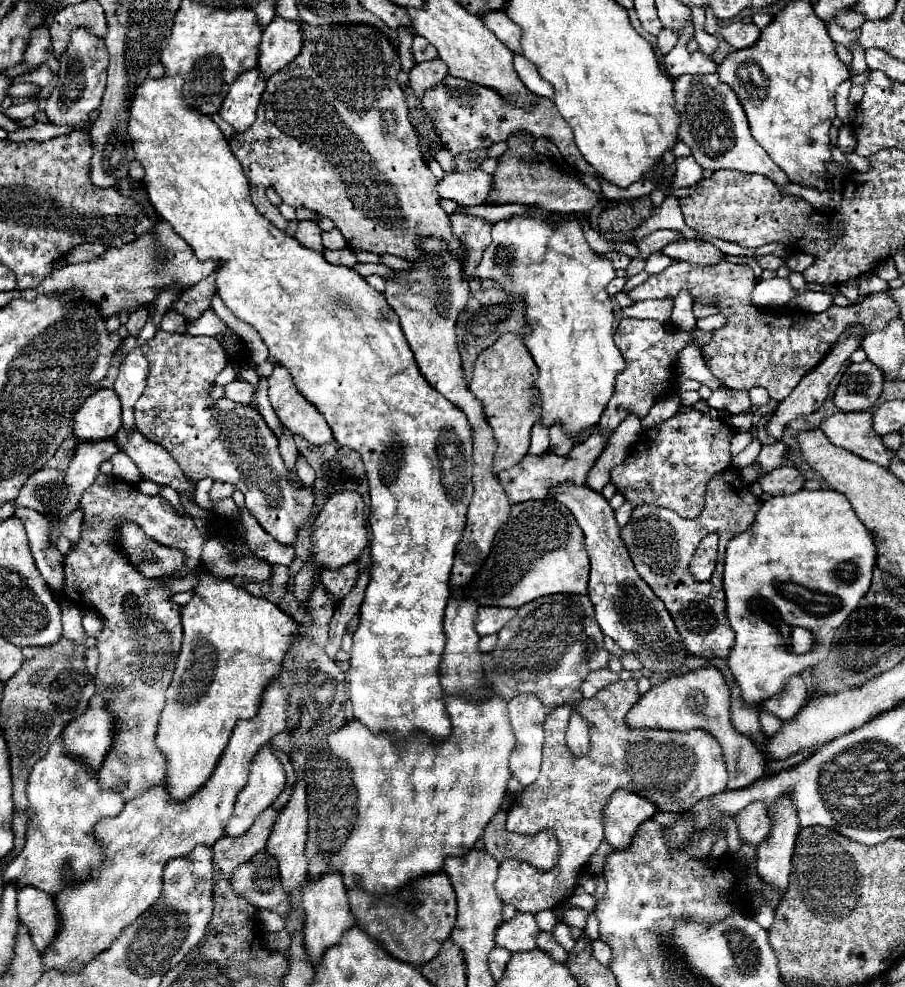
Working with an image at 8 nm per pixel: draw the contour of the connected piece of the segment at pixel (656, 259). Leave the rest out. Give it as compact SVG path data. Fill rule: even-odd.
M652 253L650 257L644 259L644 271L646 271L646 273L660 273L660 271L664 271L670 263L672 263L672 259L666 257L664 253Z

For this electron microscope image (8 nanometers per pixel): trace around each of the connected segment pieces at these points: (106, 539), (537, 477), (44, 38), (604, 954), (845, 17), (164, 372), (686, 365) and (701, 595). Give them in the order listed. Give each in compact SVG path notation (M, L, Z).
M100 475L96 481L84 491L80 499L80 507L84 509L84 525L82 525L82 535L76 547L70 549L70 553L64 557L64 593L78 605L90 605L94 607L102 619L104 619L104 629L96 637L96 649L100 653L98 661L98 673L96 673L96 691L106 693L106 709L114 719L114 733L112 733L112 749L106 753L106 759L102 763L102 769L98 773L100 787L120 787L124 793L124 799L130 801L144 793L148 787L164 781L166 765L164 755L156 749L156 729L158 729L158 719L166 703L166 689L172 681L174 673L174 663L180 653L180 641L182 641L182 623L180 623L180 607L170 601L172 591L160 585L158 579L144 579L132 565L124 559L122 553L116 553L116 527L122 521L134 521L138 523L148 537L156 539L162 545L172 545L182 549L188 555L188 571L196 561L200 561L202 547L206 539L200 535L200 531L194 525L194 519L190 515L180 515L176 509L160 495L146 497L142 495L134 485L118 481L116 477L110 475Z
M598 433L594 437L588 437L580 445L574 445L574 449L566 457L560 457L556 453L550 453L550 451L546 451L542 455L526 455L524 461L520 461L518 465L514 465L508 471L502 471L498 475L498 481L504 487L512 505L520 505L524 501L534 501L534 499L550 499L554 485L584 483L588 471L592 469L592 465L596 463L600 453L604 451L606 443L608 443L606 435Z
M42 25L42 27L36 27L36 29L32 31L30 43L28 43L26 51L24 51L24 61L28 63L28 69L34 69L34 67L40 65L40 63L48 63L48 66L54 73L59 70L60 64L59 61L54 59L54 55L52 55L50 35L48 35L48 31L44 29L44 25Z
M592 941L592 949L594 949L594 957L602 963L602 965L606 965L606 967L610 967L610 957L612 957L612 953L610 953L610 947L604 943L604 941Z
M846 7L834 15L834 21L836 21L836 25L840 25L844 29L854 31L854 29L860 29L860 25L864 23L864 17L860 17L860 13L856 13L854 7Z
M156 331L154 339L146 341L142 353L150 365L148 383L140 399L136 401L136 427L150 441L162 445L180 465L182 473L188 481L200 481L204 477L220 479L232 483L246 497L246 507L254 515L254 519L270 533L276 541L284 545L296 543L296 531L308 521L310 509L314 503L312 487L304 487L290 479L290 471L284 465L284 459L278 451L278 439L262 419L262 415L250 405L236 405L228 399L210 399L210 389L214 385L216 375L228 363L226 351L218 339L212 337L194 337L188 333L166 333Z
M688 345L688 349L684 349L684 353L680 353L680 357L676 357L676 371L680 373L680 377L700 381L700 383L708 385L710 389L722 387L722 383L706 367L702 353L700 353L700 349L696 349L696 345Z
M724 469L716 473L706 491L706 505L696 519L682 519L678 513L670 509L662 509L656 505L638 505L632 511L632 517L626 527L622 527L620 535L626 543L630 559L636 565L638 575L650 585L656 597L666 605L668 613L672 615L684 649L690 655L706 657L706 659L726 659L732 645L734 633L728 625L728 617L724 613L726 601L722 589L718 589L718 579L710 581L696 581L690 571L688 563L700 543L710 533L716 533L720 539L718 547L718 577L724 569L724 551L732 537L746 531L752 525L762 501L750 493L748 483L740 479L736 469Z

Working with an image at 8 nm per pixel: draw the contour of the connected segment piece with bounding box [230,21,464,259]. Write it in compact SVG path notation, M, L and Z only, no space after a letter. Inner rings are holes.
M300 21L300 29L304 33L300 55L268 79L254 125L244 133L236 133L230 141L232 153L238 157L250 181L250 195L256 209L272 225L282 231L286 229L286 221L282 221L278 211L276 215L268 215L272 203L266 199L266 189L274 187L286 205L306 207L332 219L350 249L416 259L420 255L416 241L422 237L438 237L462 259L462 243L452 235L450 217L438 205L440 197L434 189L438 179L430 173L422 157L418 135L408 121L408 105L396 81L402 67L392 41L384 37L378 27L366 23L314 27Z

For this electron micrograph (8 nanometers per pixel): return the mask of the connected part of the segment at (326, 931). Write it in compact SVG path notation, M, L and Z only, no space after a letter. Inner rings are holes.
M326 873L316 879L308 879L304 891L302 891L302 909L304 909L304 945L308 959L316 965L324 951L330 945L336 945L342 937L342 933L356 925L354 915L350 913L346 887L342 883L340 873Z

